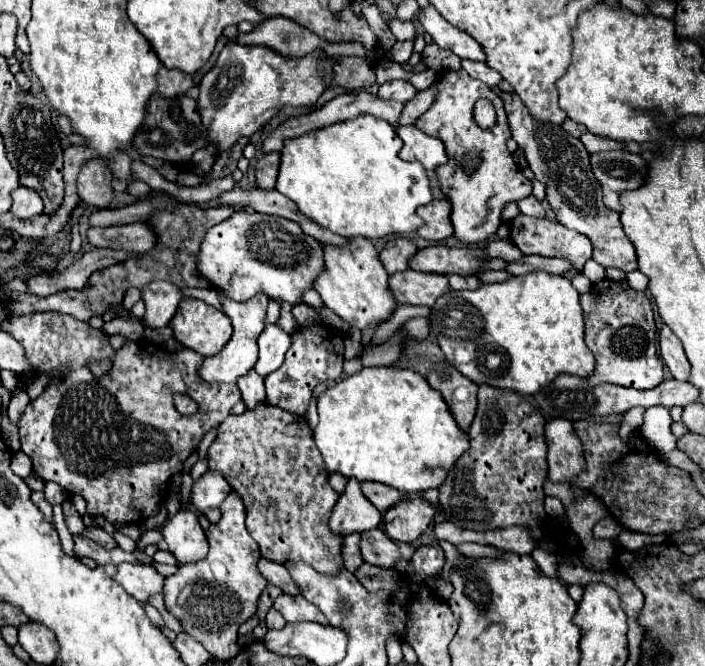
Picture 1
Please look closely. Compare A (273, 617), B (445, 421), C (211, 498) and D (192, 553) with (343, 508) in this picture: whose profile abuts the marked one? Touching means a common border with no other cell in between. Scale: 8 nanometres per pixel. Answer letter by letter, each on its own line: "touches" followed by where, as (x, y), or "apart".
A: apart
B: touches (355, 478)
C: apart
D: apart

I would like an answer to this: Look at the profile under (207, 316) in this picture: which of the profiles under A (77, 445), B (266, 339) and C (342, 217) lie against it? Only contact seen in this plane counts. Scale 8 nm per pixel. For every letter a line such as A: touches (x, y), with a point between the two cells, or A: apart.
A: touches (195, 351)
B: apart
C: apart

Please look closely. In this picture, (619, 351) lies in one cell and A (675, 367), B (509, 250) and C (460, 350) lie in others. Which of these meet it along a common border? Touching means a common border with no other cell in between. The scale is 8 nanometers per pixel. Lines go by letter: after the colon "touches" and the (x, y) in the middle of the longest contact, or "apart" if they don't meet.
A: touches (658, 353)
B: apart
C: touches (584, 337)

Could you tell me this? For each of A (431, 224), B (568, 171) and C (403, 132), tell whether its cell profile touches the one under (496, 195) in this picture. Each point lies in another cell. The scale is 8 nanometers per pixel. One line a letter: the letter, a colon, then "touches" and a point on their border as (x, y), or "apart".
A: touches (450, 214)
B: touches (506, 116)
C: touches (439, 140)

